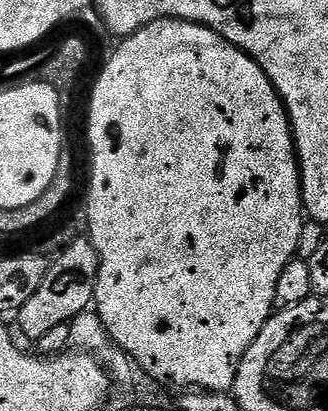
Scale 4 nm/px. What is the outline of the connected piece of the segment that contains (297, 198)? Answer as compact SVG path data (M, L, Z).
M158 19L149 25L145 25L137 33L126 36L125 41L111 55L111 60L103 67L103 76L95 83L95 107L87 111L87 143L91 146L91 188L87 191L87 227L89 238L99 258L99 272L97 273L97 285L95 286L95 301L93 310L99 315L108 331L108 337L114 346L126 353L128 358L138 370L144 371L151 379L159 383L168 383L171 387L195 387L199 391L213 391L216 393L227 393L234 388L235 378L239 362L245 357L249 345L257 341L261 329L271 320L276 310L275 294L277 293L277 281L281 278L281 269L289 265L291 259L296 258L301 241L301 229L305 222L303 209L303 187L299 184L299 156L295 154L295 134L291 131L291 118L287 115L287 106L277 93L273 81L265 77L261 65L253 61L237 45L222 39L213 29L203 27L200 23L190 23L184 19Z

